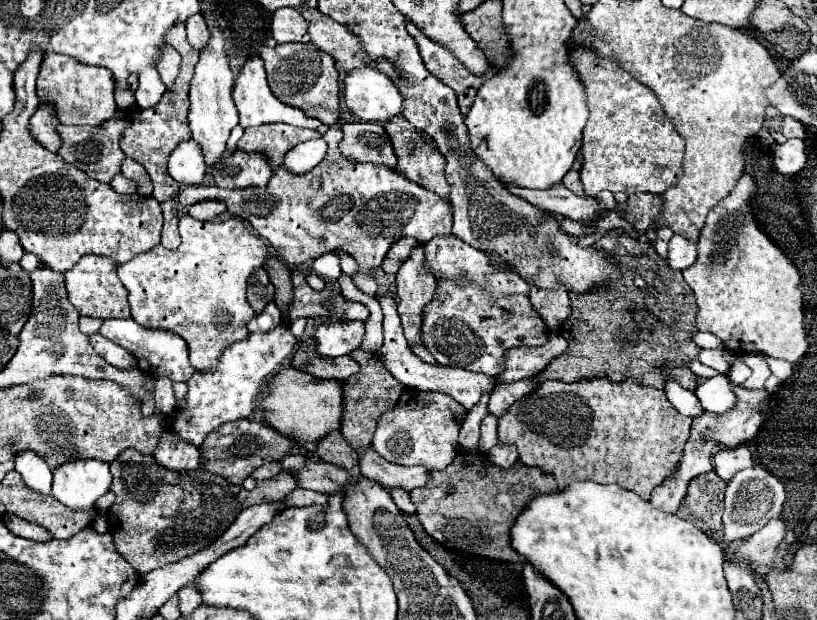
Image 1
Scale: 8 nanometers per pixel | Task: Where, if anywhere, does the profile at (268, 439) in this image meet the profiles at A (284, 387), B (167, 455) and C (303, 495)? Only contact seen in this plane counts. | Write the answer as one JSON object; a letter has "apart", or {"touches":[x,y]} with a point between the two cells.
{"A":{"touches":[276,430]},"B":{"touches":[200,455]},"C":"apart"}

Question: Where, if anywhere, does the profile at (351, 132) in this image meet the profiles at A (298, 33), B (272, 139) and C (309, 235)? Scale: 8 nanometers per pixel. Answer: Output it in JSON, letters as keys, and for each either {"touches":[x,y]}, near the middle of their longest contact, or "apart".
{"A":"apart","B":"apart","C":{"touches":[356,160]}}

